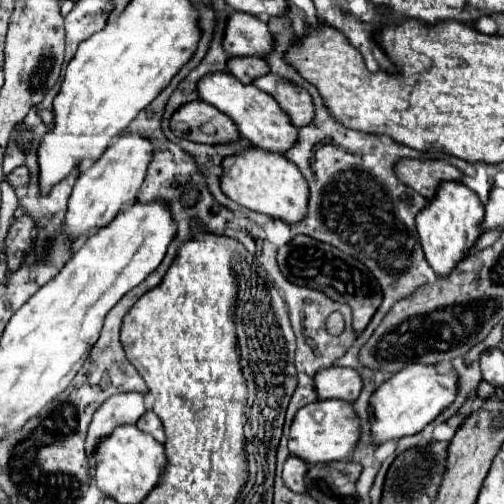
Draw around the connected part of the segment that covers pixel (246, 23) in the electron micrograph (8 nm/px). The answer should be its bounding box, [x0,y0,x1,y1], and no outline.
[224,12,274,58]

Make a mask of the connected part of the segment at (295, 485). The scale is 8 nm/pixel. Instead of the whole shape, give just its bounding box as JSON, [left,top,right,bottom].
[282,456,306,492]

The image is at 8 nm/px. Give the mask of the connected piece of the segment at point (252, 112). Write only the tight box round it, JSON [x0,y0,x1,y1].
[198,74,298,154]

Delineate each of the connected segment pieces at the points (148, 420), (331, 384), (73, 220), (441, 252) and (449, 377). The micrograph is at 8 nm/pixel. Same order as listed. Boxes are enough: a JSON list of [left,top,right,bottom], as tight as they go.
[[136,412,166,444],[314,368,362,402],[66,134,154,240],[416,182,484,276],[370,366,458,444]]

